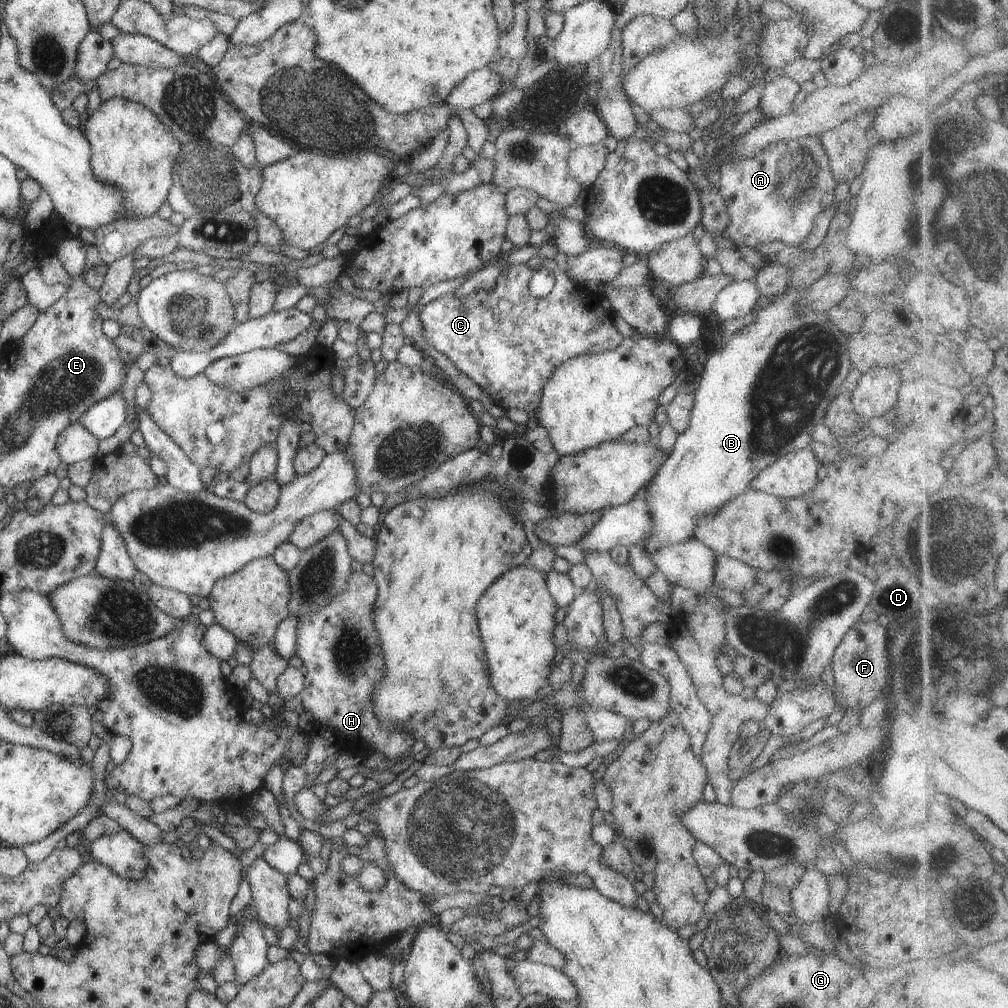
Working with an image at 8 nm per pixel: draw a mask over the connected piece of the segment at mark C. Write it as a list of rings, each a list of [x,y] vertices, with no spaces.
[[[524,263],[512,265],[490,288],[470,292],[460,298],[456,298],[454,292],[446,292],[418,313],[428,344],[445,355],[457,370],[474,378],[487,398],[505,410],[518,408],[531,415],[537,412],[544,384],[552,378],[556,366],[574,356],[590,356],[616,348],[623,339],[614,326],[611,310],[600,290],[590,291],[583,284],[575,283],[564,270],[556,269],[552,292],[538,298],[532,296],[528,288],[534,271]]]

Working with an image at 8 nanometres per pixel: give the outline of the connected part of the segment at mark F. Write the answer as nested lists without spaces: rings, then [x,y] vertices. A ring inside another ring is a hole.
[[[858,621],[846,632],[837,647],[831,665],[836,683],[835,696],[838,696],[837,700],[842,703],[845,712],[852,709],[862,711],[882,690],[886,690],[889,682],[888,652],[892,630],[893,628],[882,627],[876,621]]]

